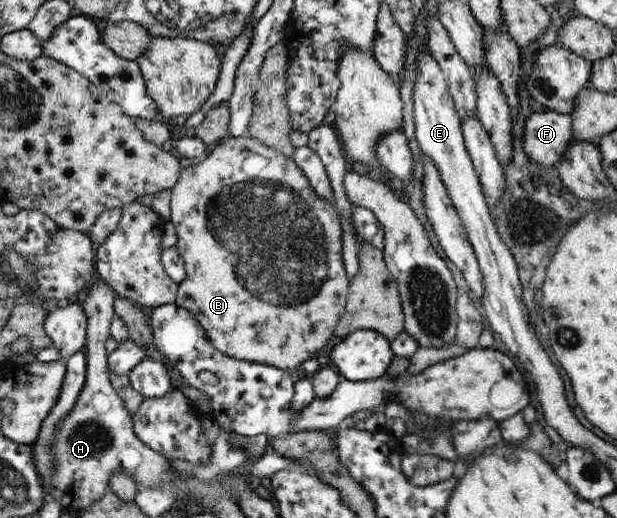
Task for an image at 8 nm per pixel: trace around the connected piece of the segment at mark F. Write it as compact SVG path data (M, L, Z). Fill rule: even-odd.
M553 110L550 113L528 115L522 134L524 153L540 165L556 165L564 157L570 141L575 139L571 114Z

